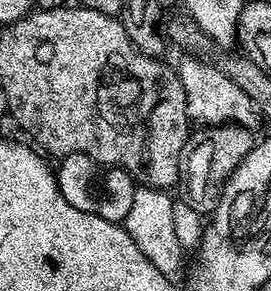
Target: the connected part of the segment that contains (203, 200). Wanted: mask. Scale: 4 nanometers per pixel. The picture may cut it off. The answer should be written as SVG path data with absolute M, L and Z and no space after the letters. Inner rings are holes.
M224 123L218 127L202 126L194 130L191 142L183 155L183 183L188 204L201 217L208 216L217 208L217 197L221 188L231 177L231 173L251 153L255 142L254 132L237 123Z

